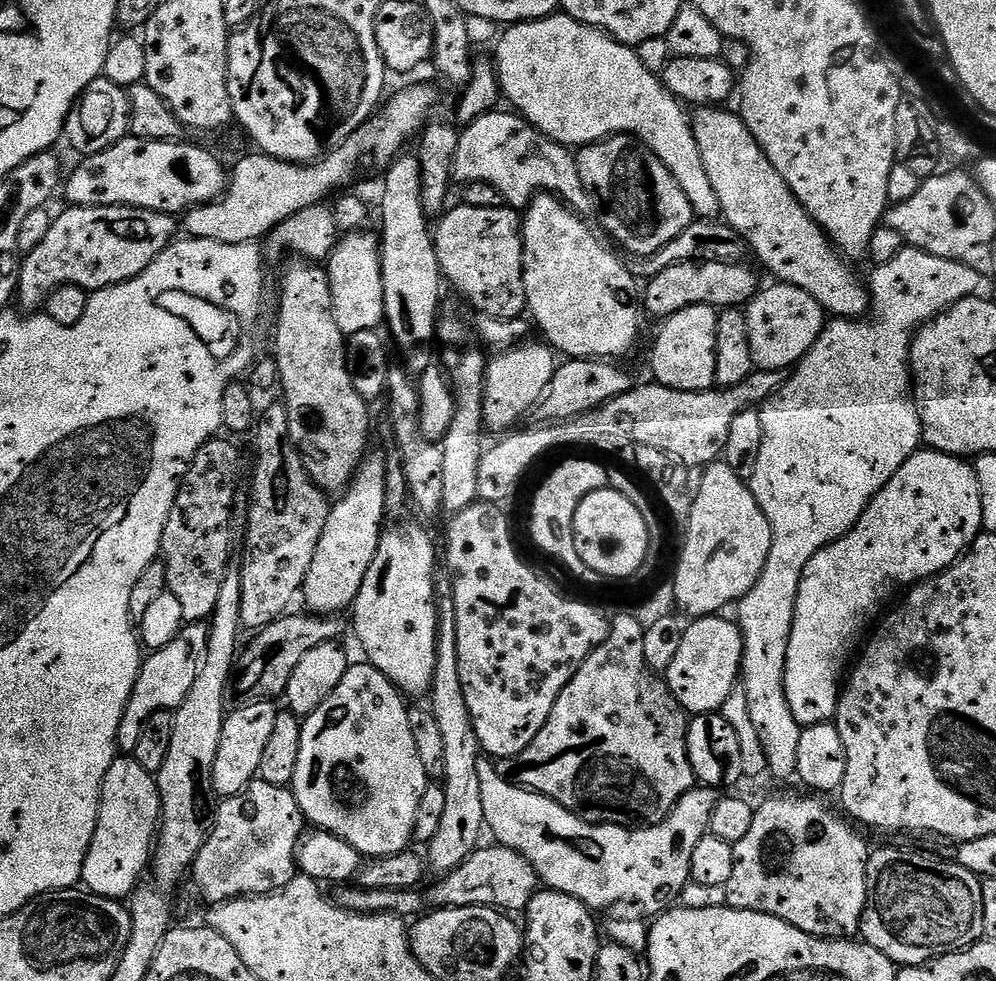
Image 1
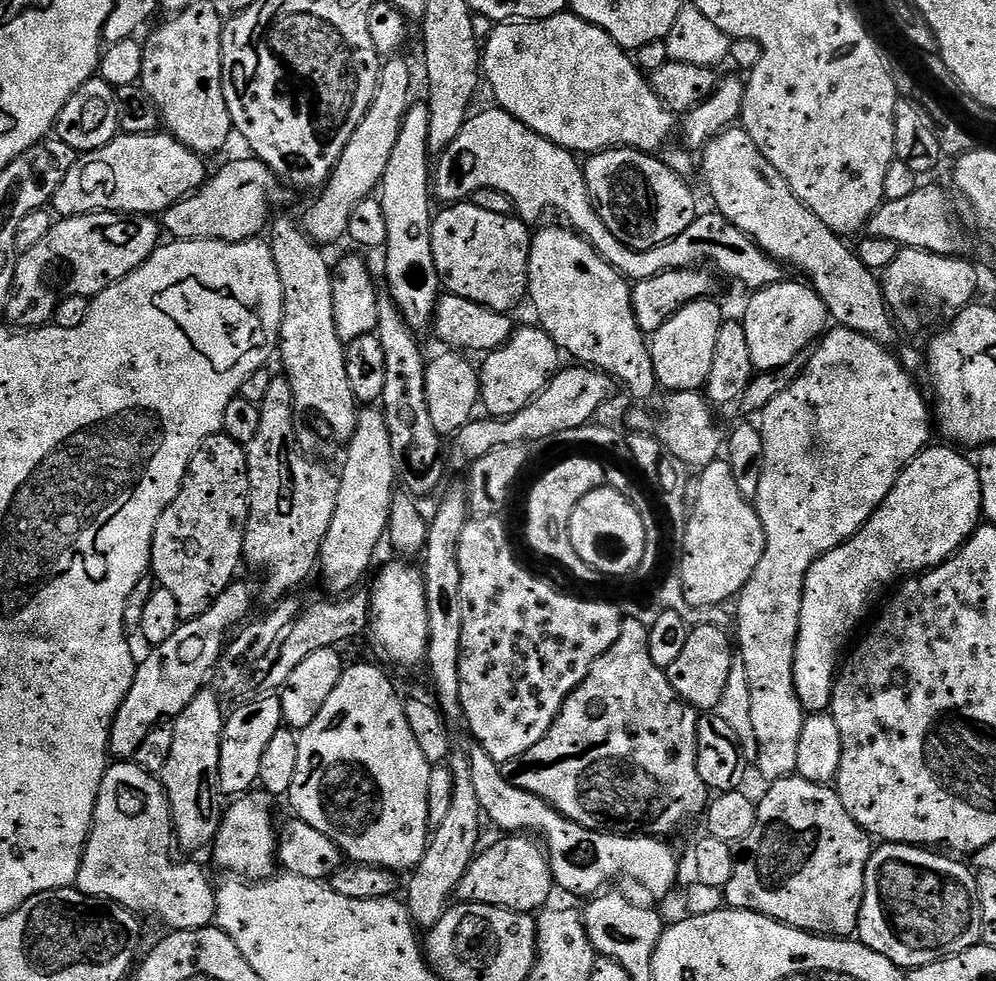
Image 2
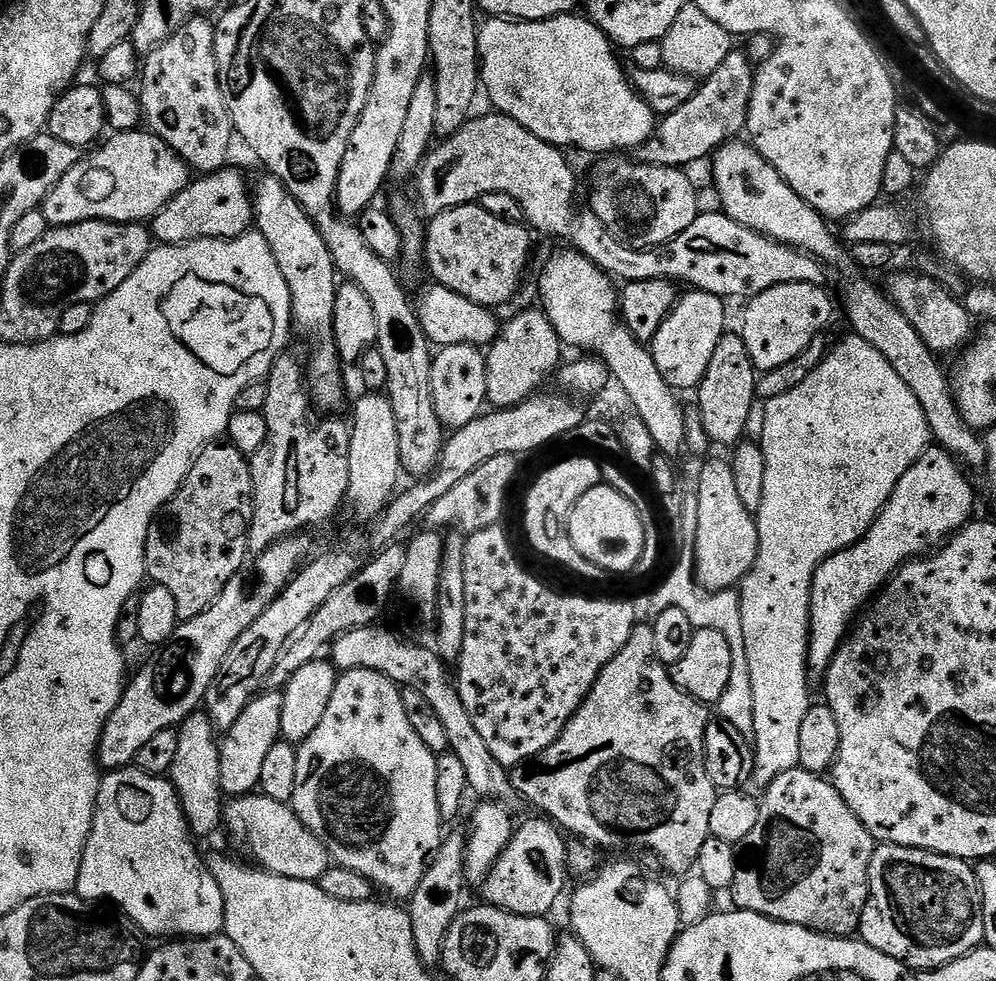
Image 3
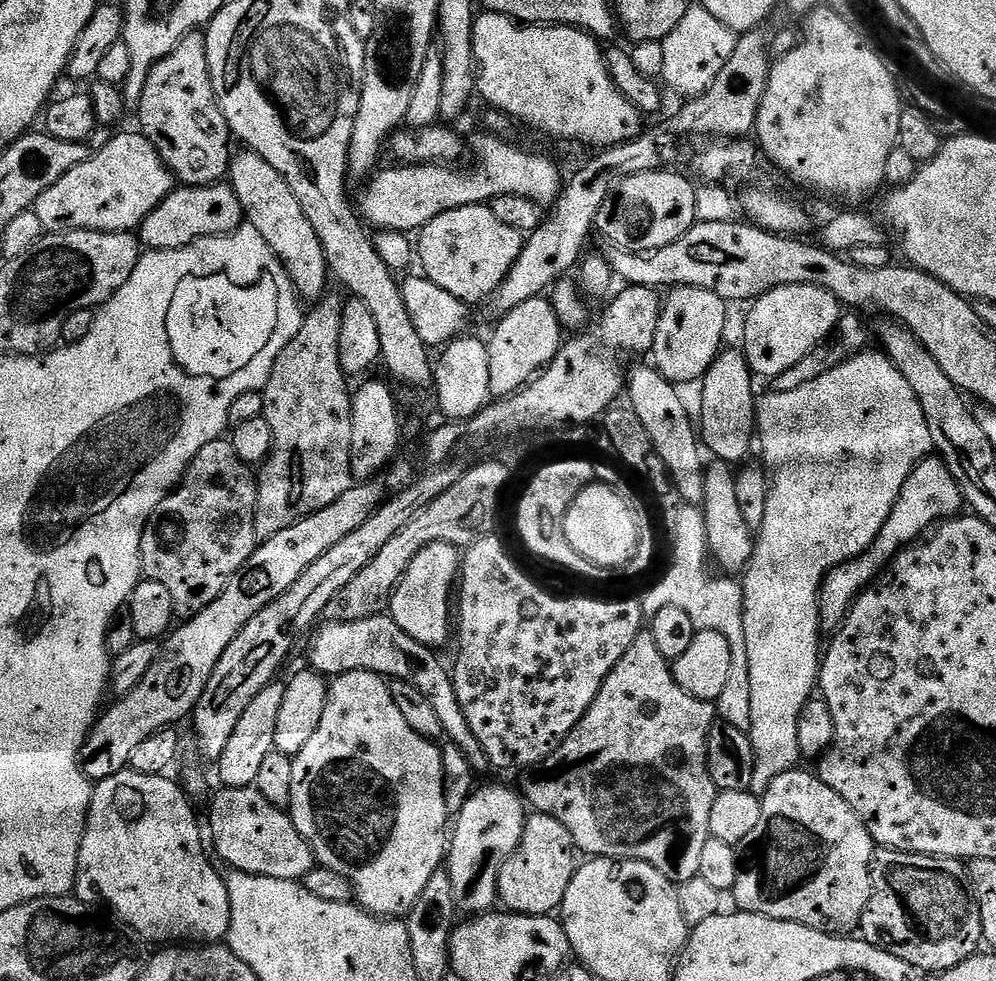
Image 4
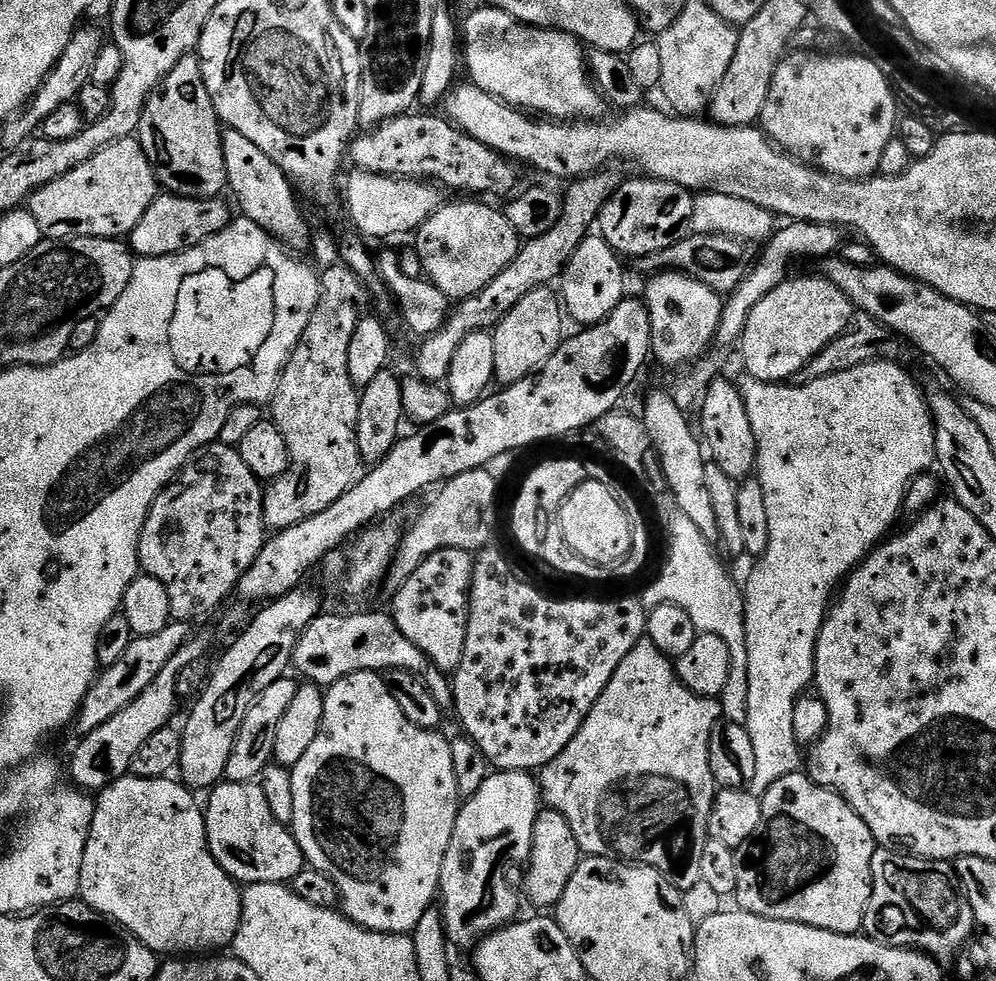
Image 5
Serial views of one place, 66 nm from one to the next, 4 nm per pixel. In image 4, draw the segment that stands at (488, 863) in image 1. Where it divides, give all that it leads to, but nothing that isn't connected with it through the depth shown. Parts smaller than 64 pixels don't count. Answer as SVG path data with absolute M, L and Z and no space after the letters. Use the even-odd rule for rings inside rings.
M533 811L525 819L524 833L516 853L498 874L499 903L518 916L552 916L566 898L566 886L570 886L576 873L576 856L578 849L570 838L570 830L566 830L558 818Z

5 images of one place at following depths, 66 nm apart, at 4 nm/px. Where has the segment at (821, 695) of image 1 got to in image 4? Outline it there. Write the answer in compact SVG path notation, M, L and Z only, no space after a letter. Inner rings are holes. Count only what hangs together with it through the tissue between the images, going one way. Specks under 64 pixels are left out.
M939 458L921 460L906 478L894 510L890 510L890 518L886 518L886 526L878 530L878 538L874 538L874 542L858 558L848 560L829 572L828 577L822 582L820 587L821 629L828 634L835 633L836 629L843 624L860 593L883 573L900 551L909 544L917 543L929 529L957 515L964 507L964 495L960 493L958 482L954 482L954 474L950 474L944 461Z

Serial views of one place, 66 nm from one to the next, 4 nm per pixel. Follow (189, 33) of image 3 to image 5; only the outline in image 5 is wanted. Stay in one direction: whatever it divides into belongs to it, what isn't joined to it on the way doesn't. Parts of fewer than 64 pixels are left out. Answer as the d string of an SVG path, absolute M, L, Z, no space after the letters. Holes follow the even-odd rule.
M199 55L183 56L166 74L166 78L150 94L146 106L142 110L138 139L150 166L156 175L156 183L165 193L182 198L217 198L225 191L226 158L222 158L222 125L214 110L214 102L210 98L210 90L206 90L206 82L202 78L202 66Z

